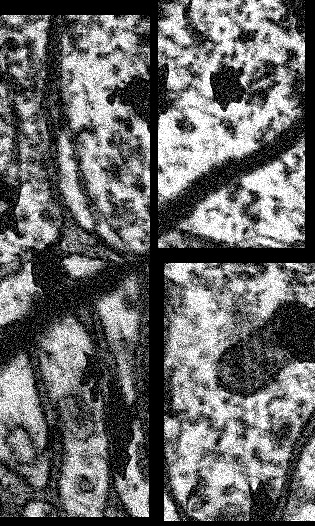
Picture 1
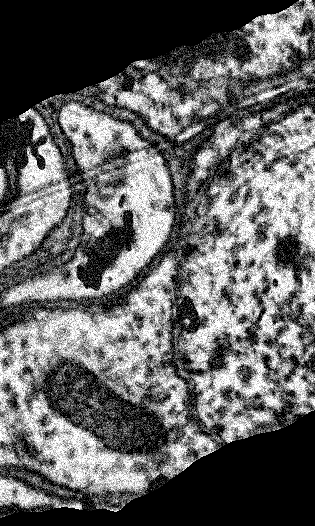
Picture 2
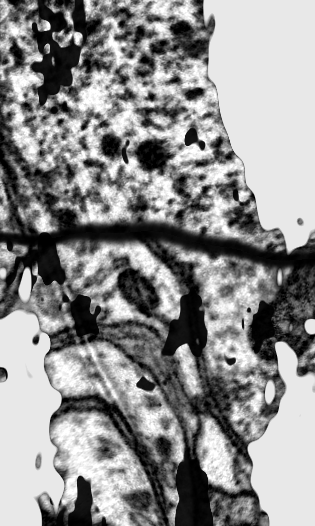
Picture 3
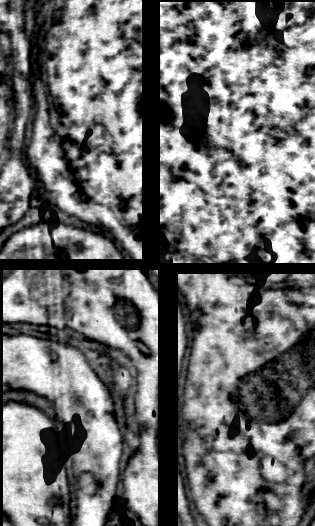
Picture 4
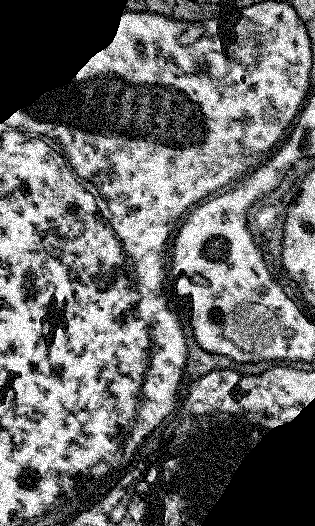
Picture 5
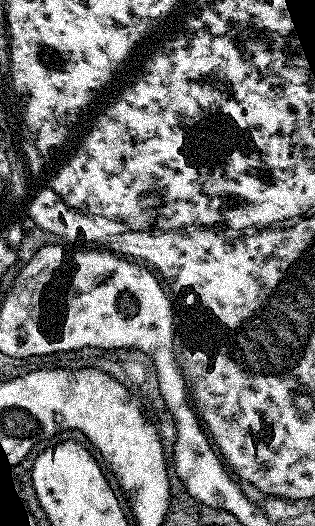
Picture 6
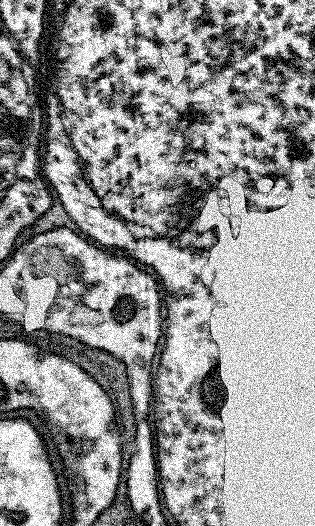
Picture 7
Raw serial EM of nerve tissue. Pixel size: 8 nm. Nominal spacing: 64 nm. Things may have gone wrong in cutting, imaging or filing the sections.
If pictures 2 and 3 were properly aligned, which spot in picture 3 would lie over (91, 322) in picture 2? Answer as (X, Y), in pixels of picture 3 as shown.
(213, 310)

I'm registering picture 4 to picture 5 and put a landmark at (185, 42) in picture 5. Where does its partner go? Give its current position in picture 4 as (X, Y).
(309, 464)

